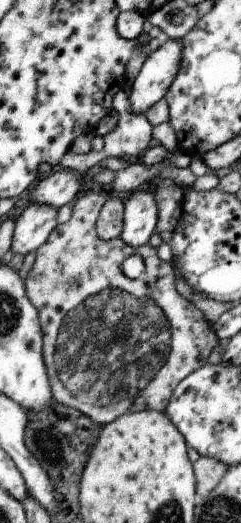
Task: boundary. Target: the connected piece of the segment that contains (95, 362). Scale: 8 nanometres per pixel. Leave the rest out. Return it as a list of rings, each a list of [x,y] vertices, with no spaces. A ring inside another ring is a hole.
[[[98,189],[86,190],[81,195],[81,198],[77,199],[75,206],[73,207],[73,216],[71,220],[66,223],[58,223],[58,227],[51,233],[50,239],[36,252],[36,259],[31,266],[27,276],[22,280],[25,284],[25,290],[27,290],[27,298],[29,302],[35,304],[35,308],[39,308],[39,314],[41,314],[41,324],[43,324],[43,358],[45,358],[45,364],[47,364],[48,371],[50,372],[51,390],[54,392],[54,400],[57,403],[65,404],[75,410],[79,410],[80,413],[87,414],[95,422],[101,425],[107,425],[113,420],[118,419],[121,415],[127,413],[141,412],[145,410],[153,410],[159,412],[166,412],[167,406],[173,398],[174,388],[190,375],[191,372],[197,371],[205,365],[205,362],[209,360],[210,352],[217,342],[211,326],[205,322],[201,311],[187,302],[185,298],[181,298],[175,290],[175,278],[173,272],[173,266],[171,261],[163,261],[157,256],[157,248],[152,248],[149,244],[145,246],[139,246],[139,248],[133,248],[131,244],[127,244],[122,237],[103,240],[98,235],[96,224],[99,218],[99,214],[105,203],[108,201],[106,193],[100,193]],[[139,254],[147,268],[145,272],[135,280],[131,280],[125,272],[123,272],[123,262],[129,258],[129,256],[135,256]]]

